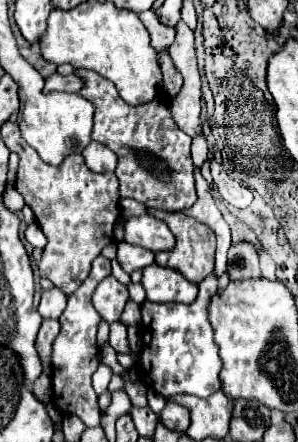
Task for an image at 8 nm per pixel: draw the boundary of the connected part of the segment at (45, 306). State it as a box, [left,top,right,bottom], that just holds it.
[38,288,66,318]

